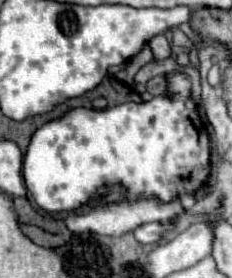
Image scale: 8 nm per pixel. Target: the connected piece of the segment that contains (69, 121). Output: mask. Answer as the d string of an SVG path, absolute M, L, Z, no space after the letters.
M184 72L168 76L170 90L176 94L172 100L166 96L152 98L142 104L120 104L106 110L76 108L64 114L60 120L44 124L30 140L24 158L24 180L28 192L36 204L46 212L68 212L82 204L98 200L106 184L122 184L128 198L158 196L160 200L172 200L184 192L198 192L210 172L210 140L206 126L202 124L196 104L190 98L190 80Z

